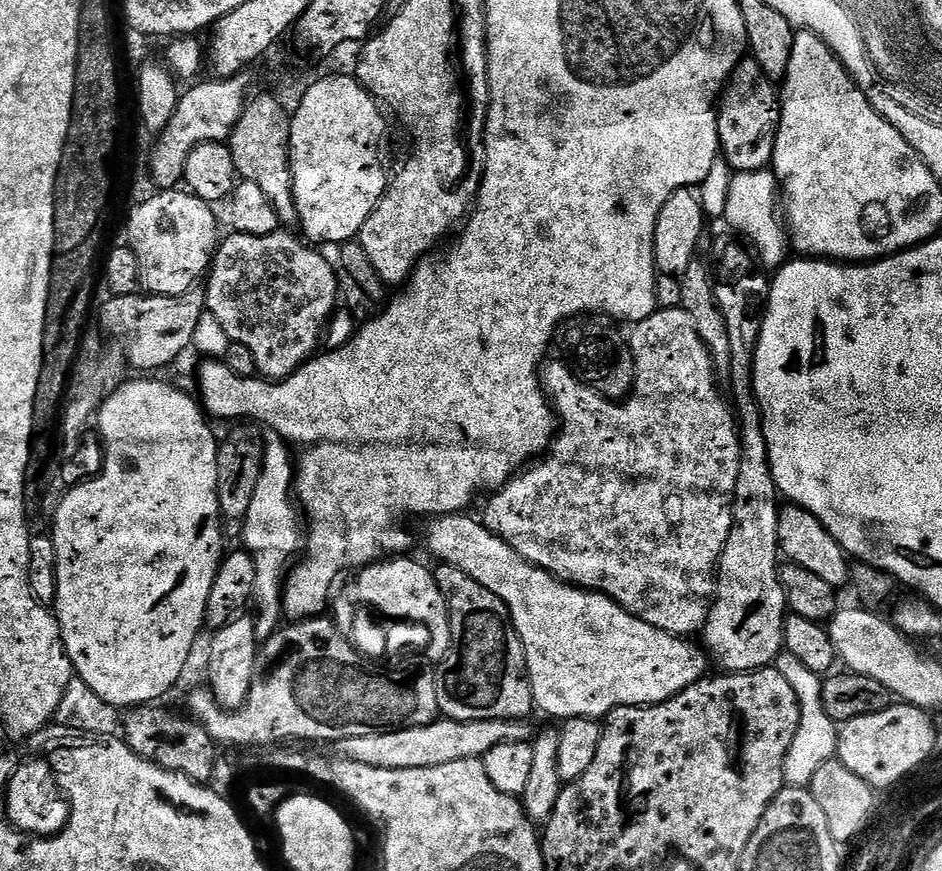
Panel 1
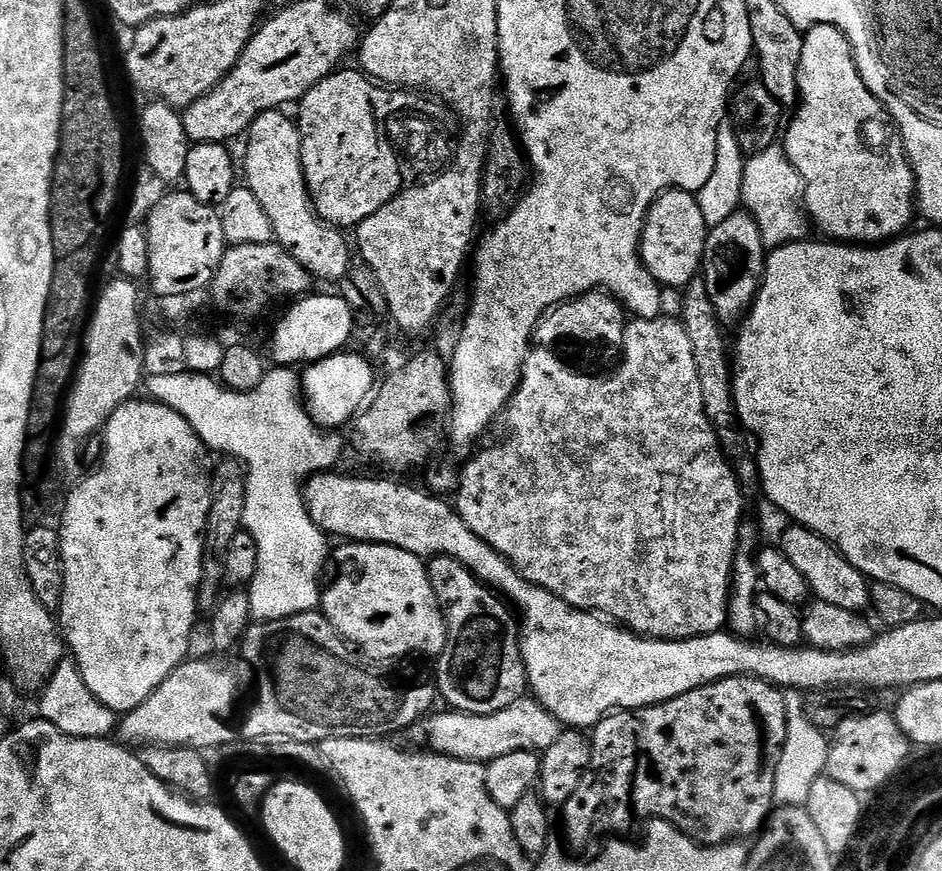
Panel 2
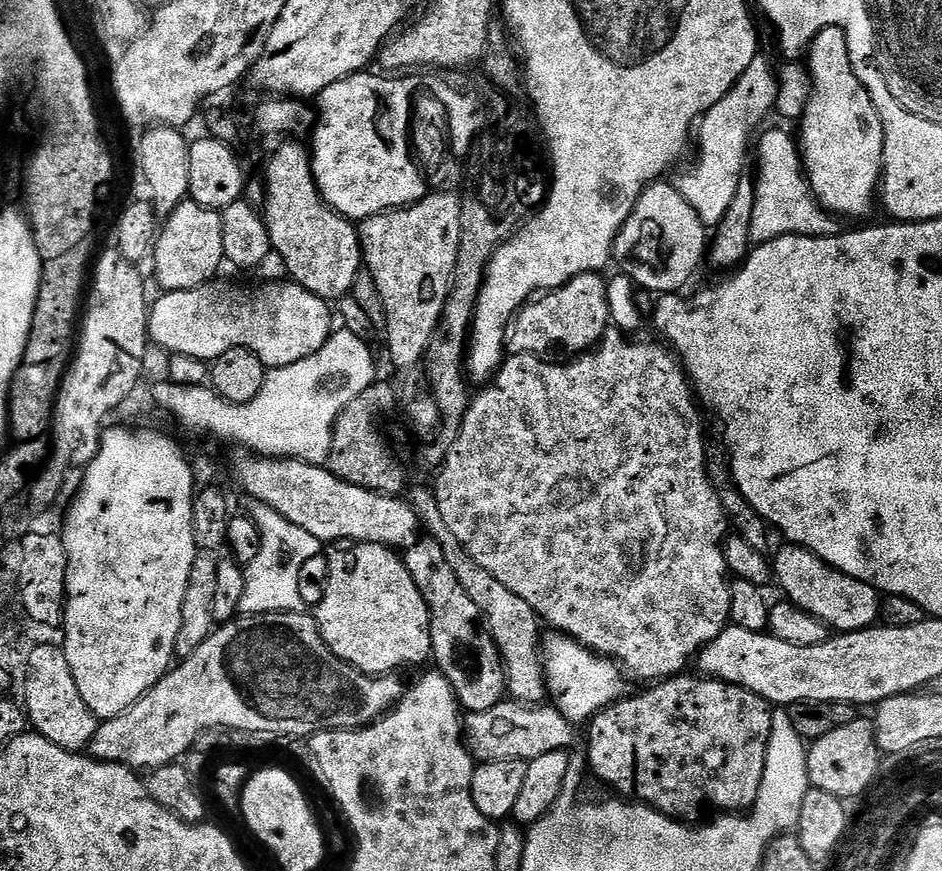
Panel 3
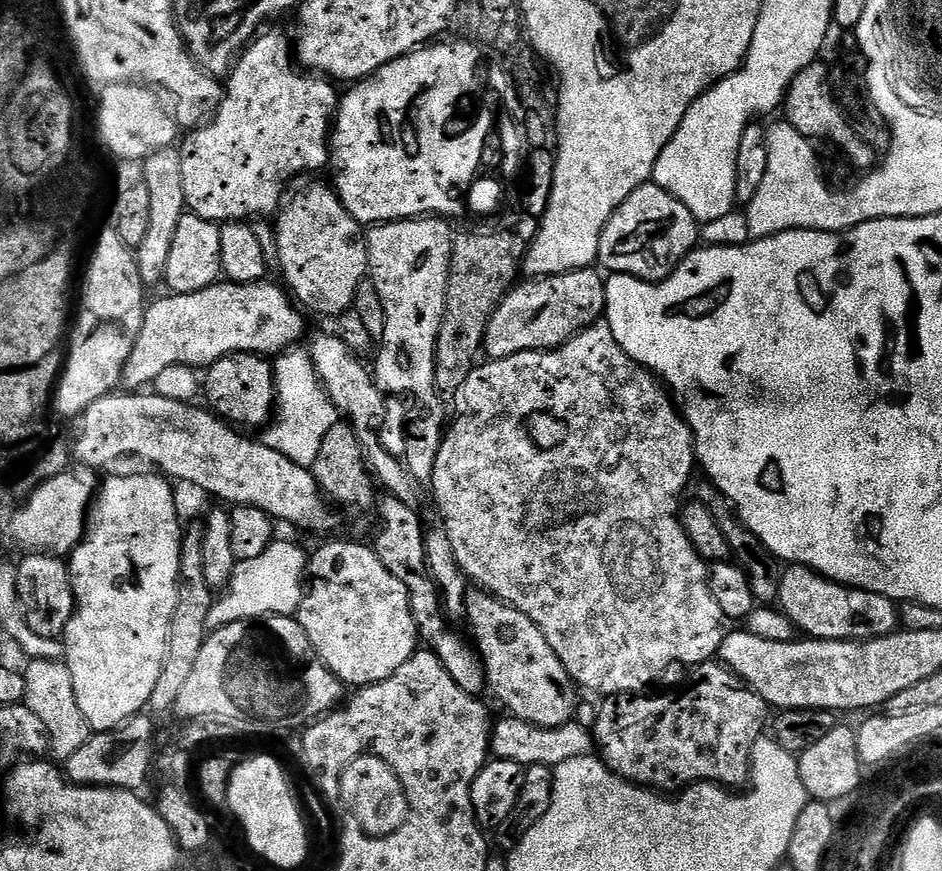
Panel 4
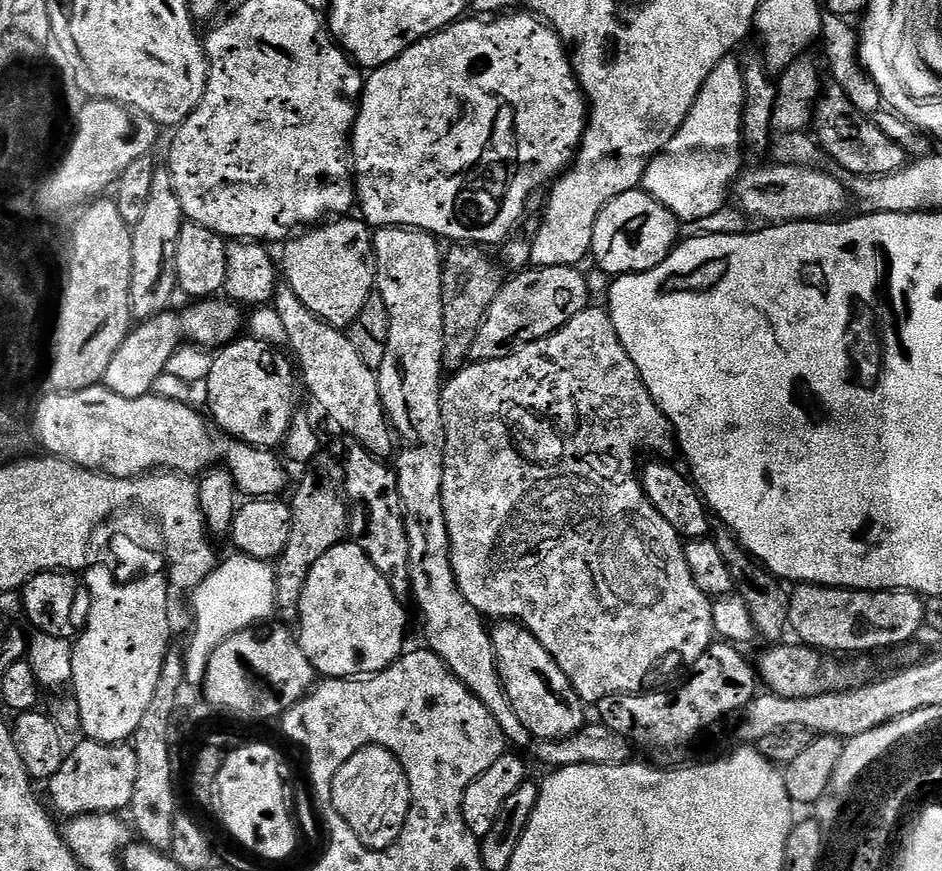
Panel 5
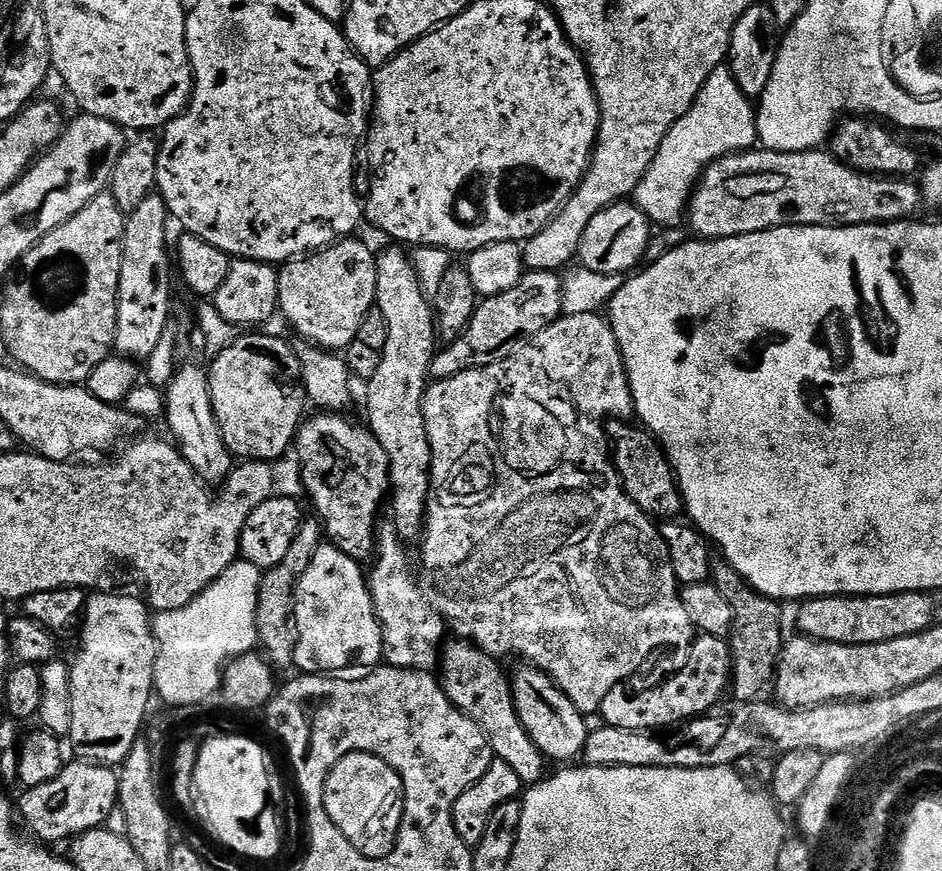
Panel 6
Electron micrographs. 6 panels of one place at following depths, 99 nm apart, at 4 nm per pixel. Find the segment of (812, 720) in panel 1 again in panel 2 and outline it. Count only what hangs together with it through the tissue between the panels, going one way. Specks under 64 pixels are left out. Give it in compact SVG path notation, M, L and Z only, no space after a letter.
M788 690L784 692L786 702L786 738L776 763L776 777L774 790L776 800L784 806L804 806L810 798L810 786L819 776L825 775L828 767L828 742L829 737L816 728L806 716L804 709L804 696L799 691Z

